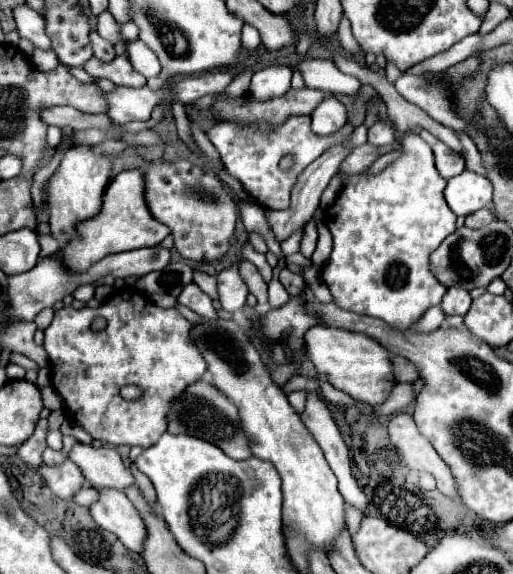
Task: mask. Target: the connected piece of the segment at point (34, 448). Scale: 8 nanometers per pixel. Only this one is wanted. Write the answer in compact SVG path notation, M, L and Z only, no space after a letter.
M39 420L35 432L33 432L33 434L19 446L17 454L19 454L19 458L21 458L27 466L31 466L31 468L39 468L39 466L43 464L41 454L43 454L43 450L47 448L47 442L45 442L47 432L49 432L49 424L47 424L47 420Z

